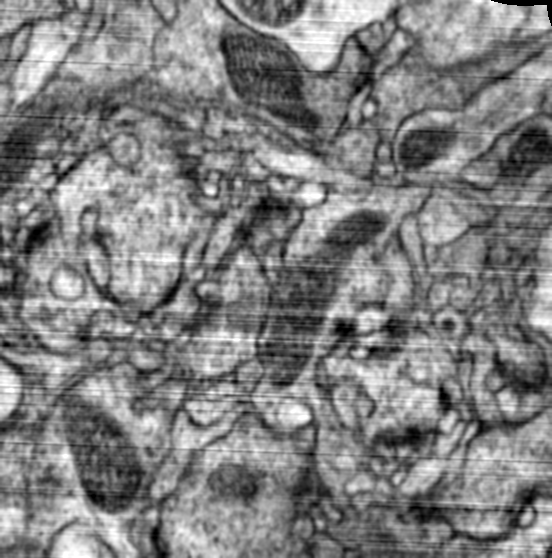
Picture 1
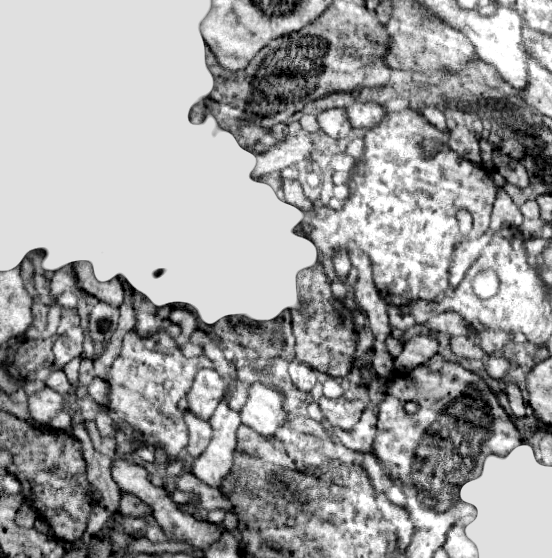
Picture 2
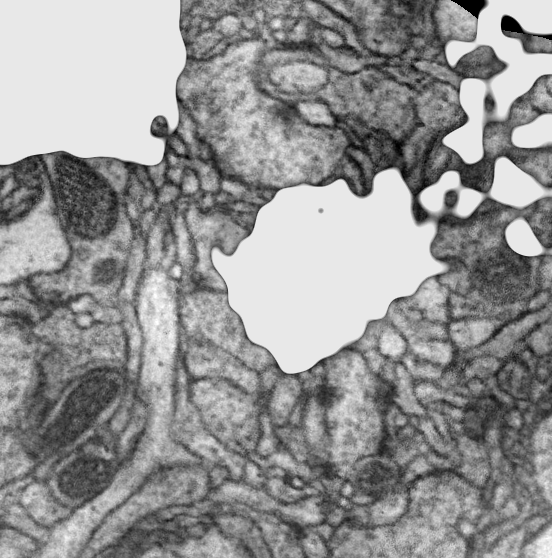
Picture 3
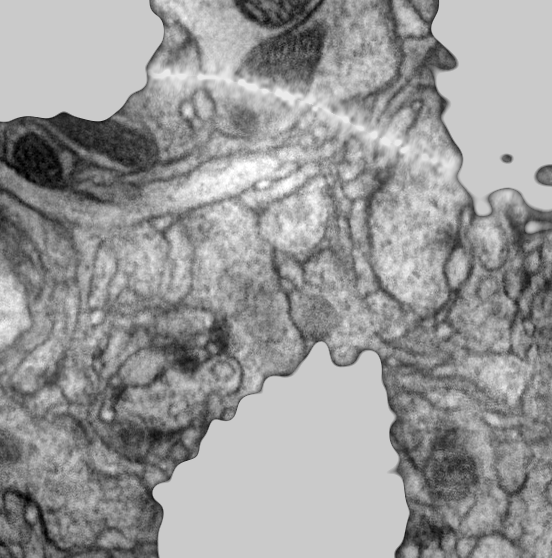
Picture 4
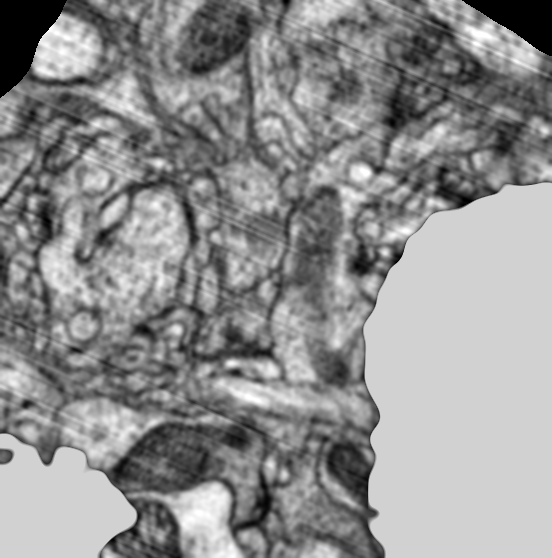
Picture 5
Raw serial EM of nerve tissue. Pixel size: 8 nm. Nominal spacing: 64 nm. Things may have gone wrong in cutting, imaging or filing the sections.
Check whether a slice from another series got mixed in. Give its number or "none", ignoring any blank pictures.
none

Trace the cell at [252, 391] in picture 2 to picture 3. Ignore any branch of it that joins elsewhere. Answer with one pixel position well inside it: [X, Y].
[390, 342]

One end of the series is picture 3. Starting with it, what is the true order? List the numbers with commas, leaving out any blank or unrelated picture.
3, 4, 5, 1, 2

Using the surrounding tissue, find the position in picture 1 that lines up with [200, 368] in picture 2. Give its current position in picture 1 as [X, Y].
[351, 368]

